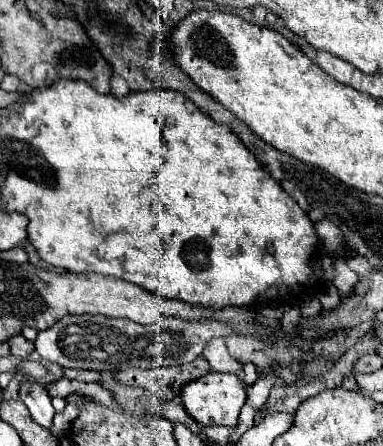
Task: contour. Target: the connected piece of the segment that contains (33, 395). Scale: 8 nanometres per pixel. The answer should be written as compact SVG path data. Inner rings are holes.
M25 378L25 380L19 382L19 398L29 408L33 420L49 430L51 428L51 420L55 416L55 410L51 406L51 398L49 398L45 386L35 382L35 380Z

